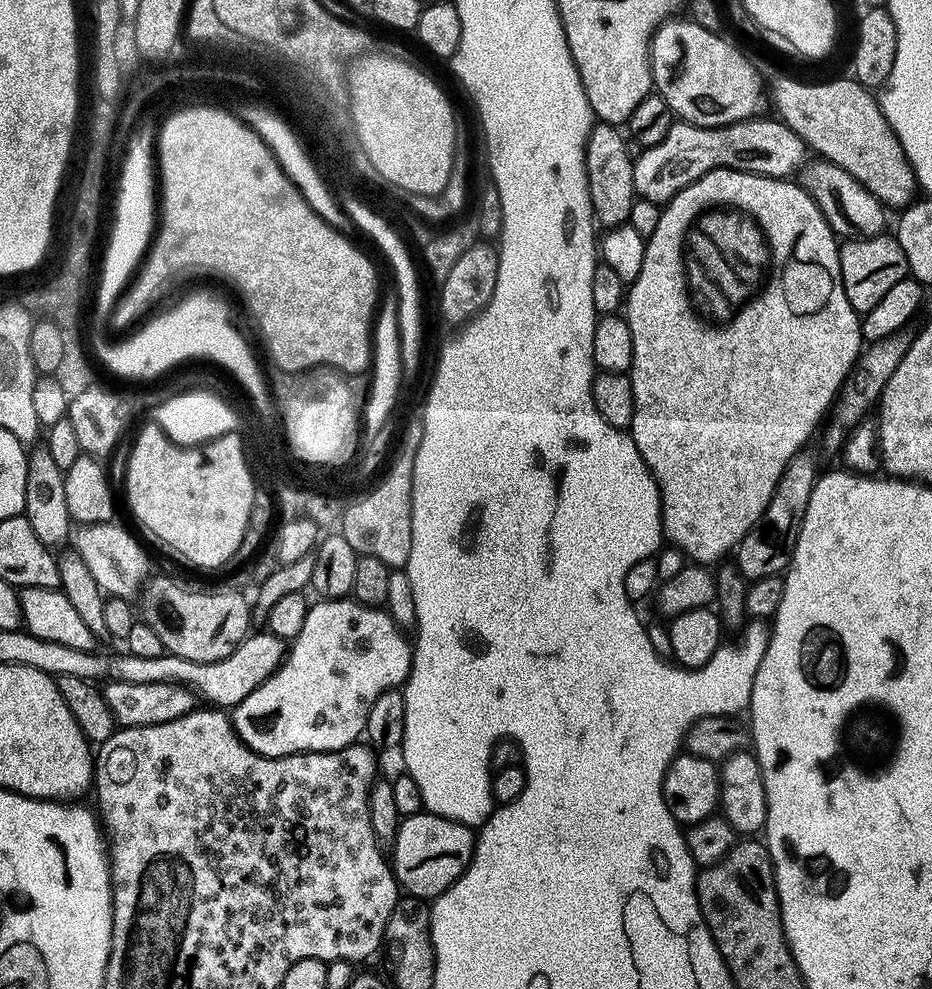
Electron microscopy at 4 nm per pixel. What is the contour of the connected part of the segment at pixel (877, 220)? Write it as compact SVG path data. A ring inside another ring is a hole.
M816 158L813 161L813 164L812 161L805 163L802 169L802 177L804 176L802 187L810 194L810 198L814 198L818 210L822 210L826 222L837 237L871 238L881 235L885 231L885 212L887 213L885 205L876 200L874 194L870 194L870 190L866 190L862 182L858 182L858 178L846 174L842 166L831 164L823 158Z

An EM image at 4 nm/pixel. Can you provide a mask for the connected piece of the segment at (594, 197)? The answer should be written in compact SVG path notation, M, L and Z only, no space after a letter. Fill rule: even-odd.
M596 122L588 135L584 161L588 175L588 189L595 223L601 229L607 230L622 224L627 224L630 210L638 199L634 190L633 157L627 153L627 139L619 127Z

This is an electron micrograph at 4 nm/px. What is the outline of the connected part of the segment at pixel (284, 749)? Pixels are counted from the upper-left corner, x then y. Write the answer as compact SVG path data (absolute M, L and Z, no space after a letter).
M345 598L343 600L317 599L309 607L306 614L306 622L302 622L302 630L298 630L295 640L291 641L281 666L268 680L262 682L250 694L246 694L246 698L242 698L242 702L231 709L230 719L232 727L239 734L240 741L250 750L254 750L263 756L294 756L297 752L342 752L347 750L351 744L357 743L365 735L370 706L374 706L378 694L386 694L399 689L404 681L407 680L412 669L413 641L409 637L407 640L400 633L400 628L396 625L395 618L384 611L388 610L383 607L367 608L366 605L359 604L354 598Z

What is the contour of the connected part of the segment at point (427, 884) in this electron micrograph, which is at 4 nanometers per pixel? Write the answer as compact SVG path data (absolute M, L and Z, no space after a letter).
M419 810L413 816L405 815L396 831L396 840L390 849L390 867L396 874L397 885L407 895L417 900L431 902L468 869L472 851L476 848L473 829L450 818L435 816L427 810Z

